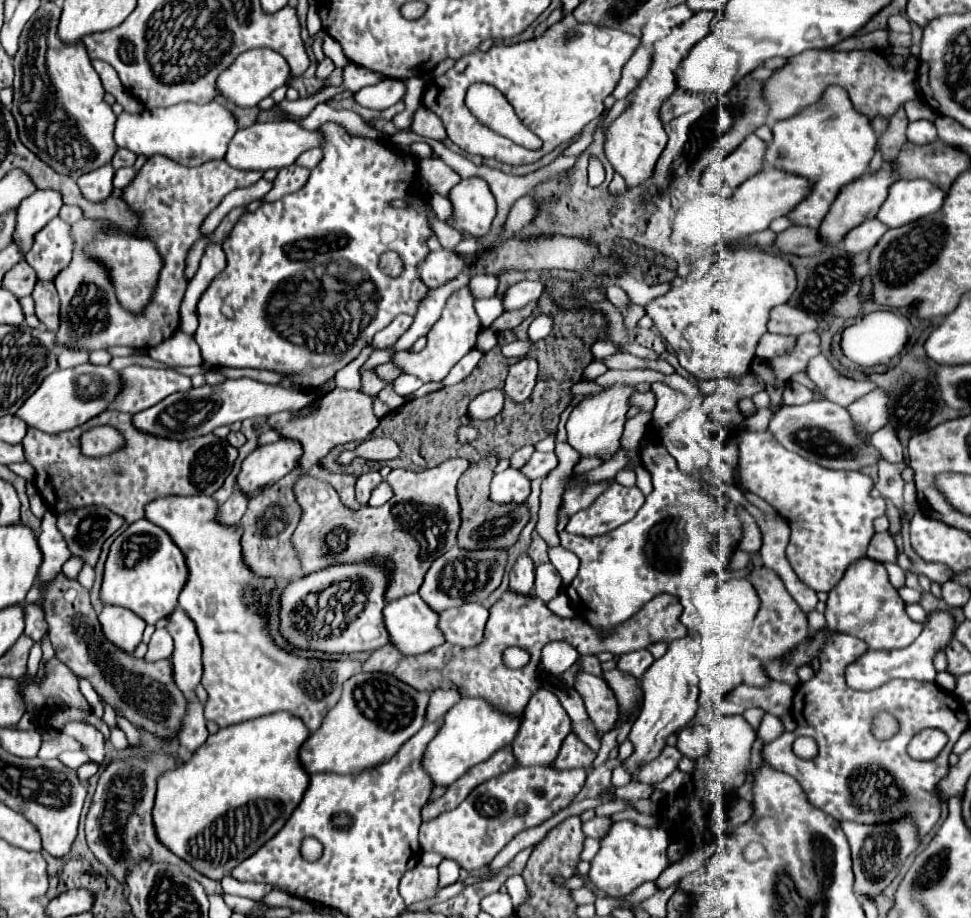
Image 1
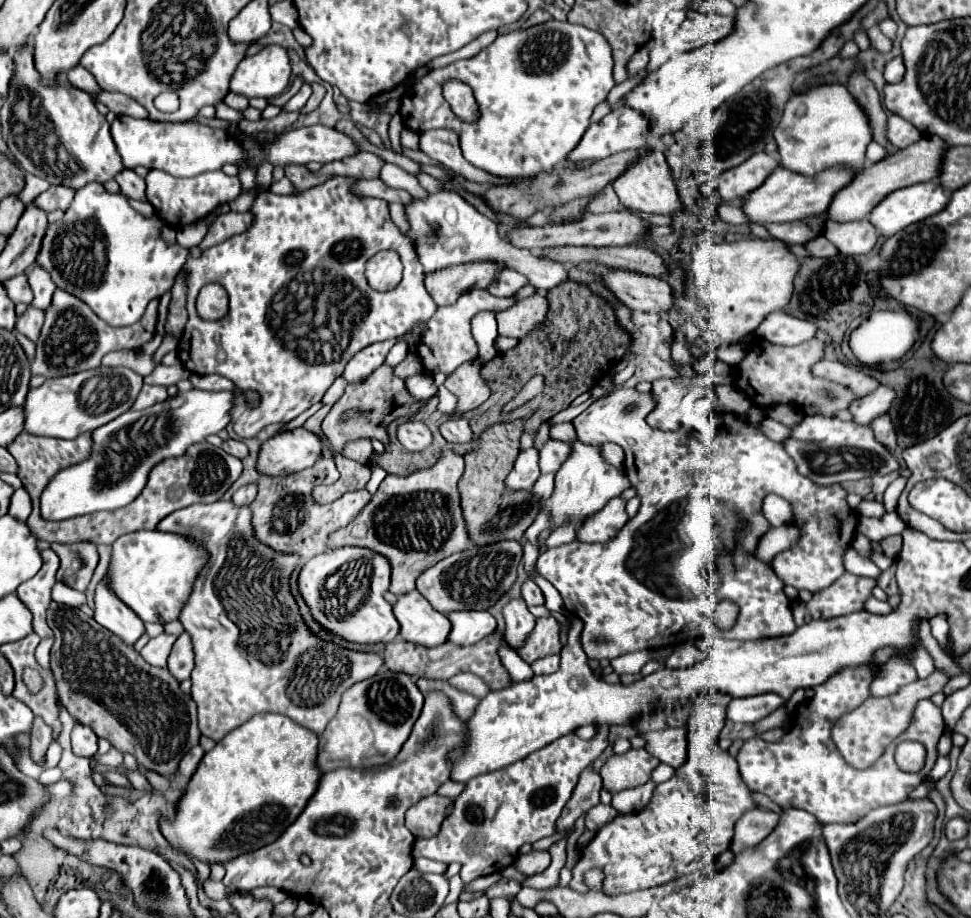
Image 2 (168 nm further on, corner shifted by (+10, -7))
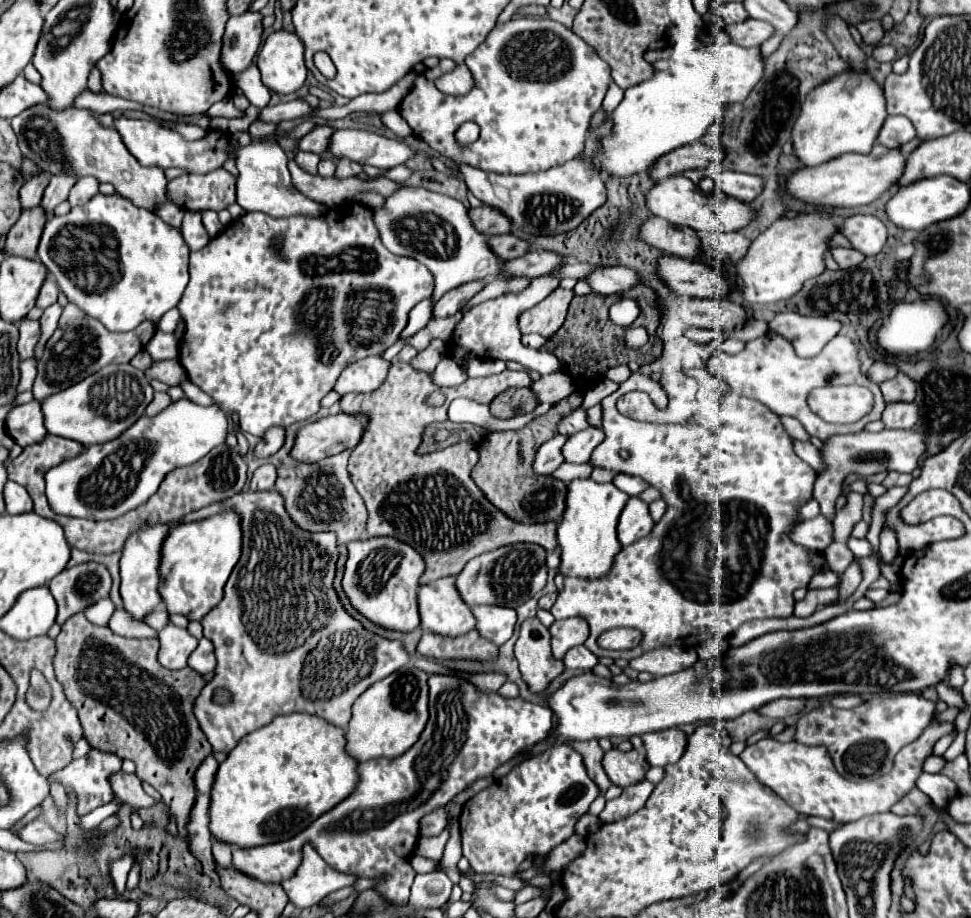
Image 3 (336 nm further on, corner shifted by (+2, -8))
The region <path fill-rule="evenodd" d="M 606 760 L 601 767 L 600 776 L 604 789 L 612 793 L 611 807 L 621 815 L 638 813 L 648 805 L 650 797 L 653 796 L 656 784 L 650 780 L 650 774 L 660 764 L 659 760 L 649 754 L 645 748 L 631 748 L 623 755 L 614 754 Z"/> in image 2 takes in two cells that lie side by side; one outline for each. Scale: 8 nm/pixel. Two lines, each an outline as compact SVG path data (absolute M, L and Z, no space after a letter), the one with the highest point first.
M631 748L623 755L614 754L606 760L600 776L604 789L612 794L647 783L653 769L660 764L645 748Z
M649 780L647 783L638 787L612 794L611 807L619 811L621 815L638 813L638 811L641 811L641 809L648 805L655 787L656 784Z

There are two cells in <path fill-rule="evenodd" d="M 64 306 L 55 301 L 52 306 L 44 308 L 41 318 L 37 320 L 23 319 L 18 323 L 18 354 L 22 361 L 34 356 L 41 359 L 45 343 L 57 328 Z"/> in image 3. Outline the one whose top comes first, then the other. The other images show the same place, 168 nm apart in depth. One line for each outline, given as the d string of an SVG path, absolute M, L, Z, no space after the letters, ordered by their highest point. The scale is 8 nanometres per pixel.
M55 301L52 306L44 308L41 318L38 318L41 323L41 339L38 339L37 347L35 347L35 359L41 359L45 343L49 341L49 337L55 332L63 309L64 306Z
M23 319L18 323L20 337L18 338L18 354L22 361L34 356L38 339L41 339L41 323L39 319Z

